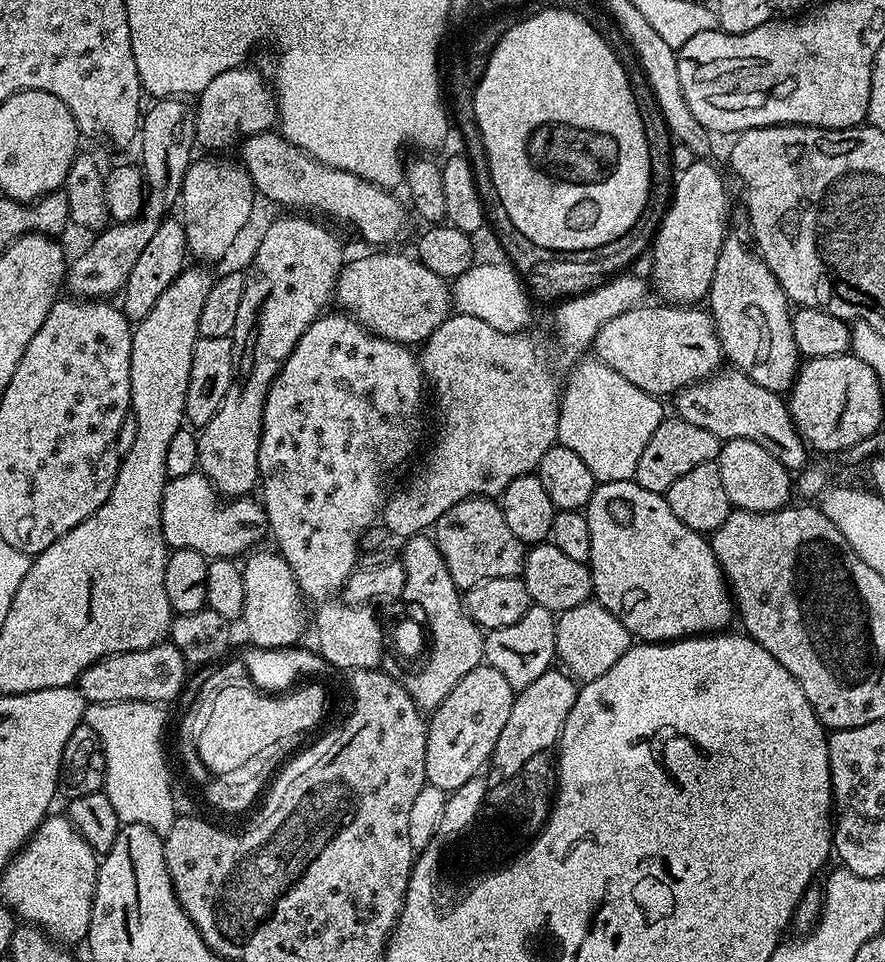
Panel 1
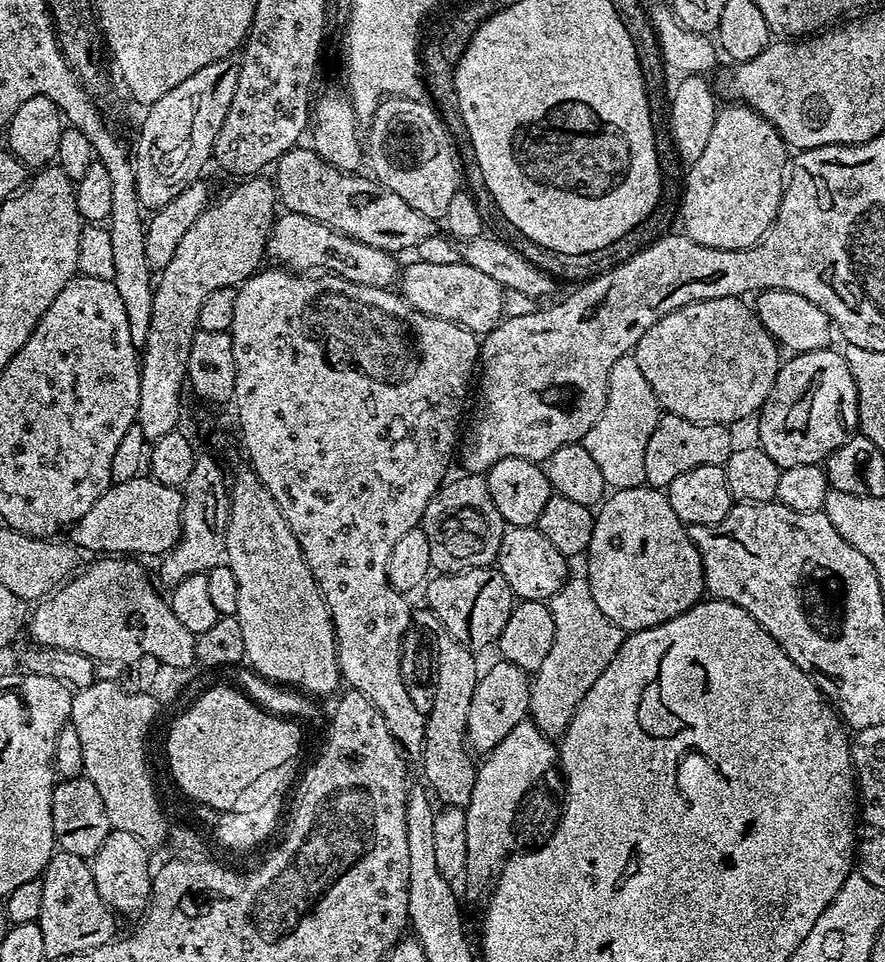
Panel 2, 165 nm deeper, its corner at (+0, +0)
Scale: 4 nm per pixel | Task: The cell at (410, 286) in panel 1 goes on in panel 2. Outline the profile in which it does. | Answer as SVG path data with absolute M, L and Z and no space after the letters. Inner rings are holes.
M413 259L413 264L408 264L405 268L403 265L398 276L398 288L404 299L419 312L446 318L477 334L495 328L504 316L505 289L498 282L494 282L494 278L482 274L482 270L474 270L474 266L463 262L438 266L434 262Z

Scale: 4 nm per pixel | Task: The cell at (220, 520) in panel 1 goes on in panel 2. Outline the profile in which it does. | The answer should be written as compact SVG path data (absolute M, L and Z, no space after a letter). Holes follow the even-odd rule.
M141 474L107 488L102 498L98 498L98 502L94 502L94 506L90 506L90 510L86 510L86 514L82 514L82 518L78 518L78 522L72 525L70 540L77 549L85 548L88 552L96 552L92 554L131 554L136 558L145 558L144 556L160 558L180 540L180 511L183 505L184 494L180 488L166 486L153 480L151 475Z

